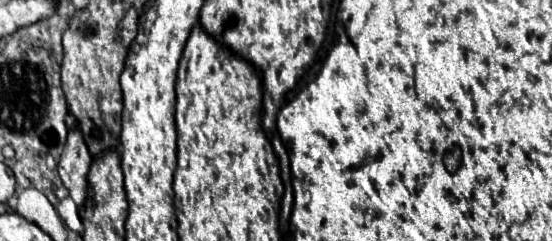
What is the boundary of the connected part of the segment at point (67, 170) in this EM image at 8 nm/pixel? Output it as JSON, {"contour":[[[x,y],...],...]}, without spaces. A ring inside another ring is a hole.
{"contour":[[[73,124],[71,132],[67,136],[65,152],[59,160],[57,172],[59,172],[59,178],[63,180],[65,188],[69,190],[69,196],[77,204],[79,212],[83,210],[83,204],[87,200],[87,172],[89,172],[91,162],[93,162],[93,158],[83,142],[83,136],[81,136],[77,124]]]}

